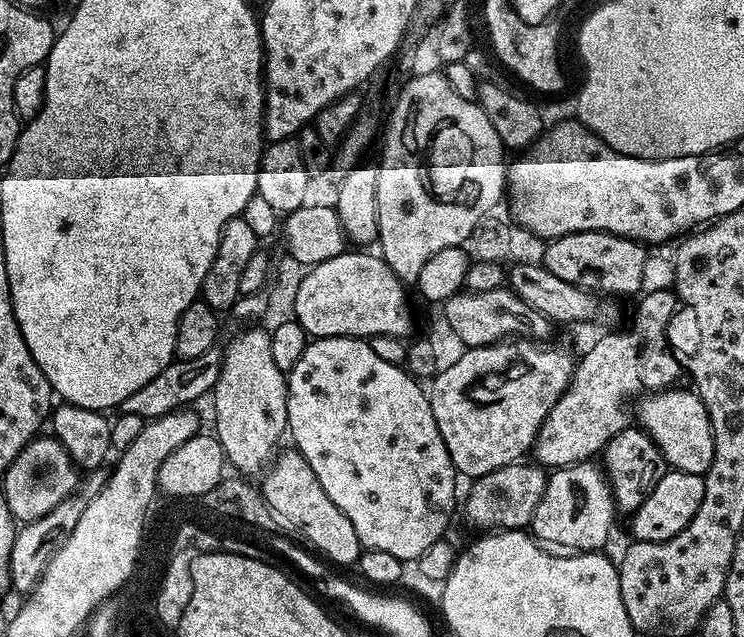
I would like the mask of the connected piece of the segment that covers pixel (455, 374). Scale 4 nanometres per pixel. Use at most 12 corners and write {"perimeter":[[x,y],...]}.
{"perimeter":[[531,338],[431,381],[461,477],[523,461],[574,356]]}

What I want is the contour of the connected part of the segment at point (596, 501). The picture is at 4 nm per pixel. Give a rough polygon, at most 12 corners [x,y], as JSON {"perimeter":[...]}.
{"perimeter":[[592,462],[557,468],[531,535],[576,552],[605,547],[618,517]]}

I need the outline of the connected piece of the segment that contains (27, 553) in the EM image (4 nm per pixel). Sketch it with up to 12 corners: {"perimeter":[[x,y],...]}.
{"perimeter":[[109,473],[88,478],[50,514],[17,531],[12,588],[27,594],[78,526]]}

